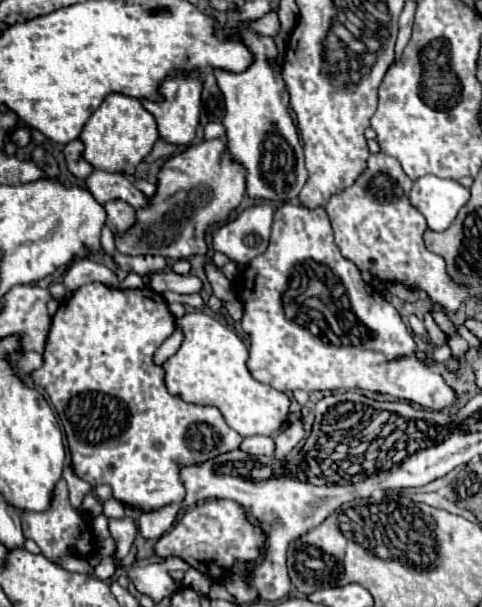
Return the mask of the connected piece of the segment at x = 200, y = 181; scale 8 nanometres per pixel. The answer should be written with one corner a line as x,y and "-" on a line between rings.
225,138
205,140
169,158
157,174
157,192
149,196
147,208
135,210
135,224
115,236
121,254
161,254
181,260
207,254
205,232
215,222
227,220
245,196
245,168
229,160

